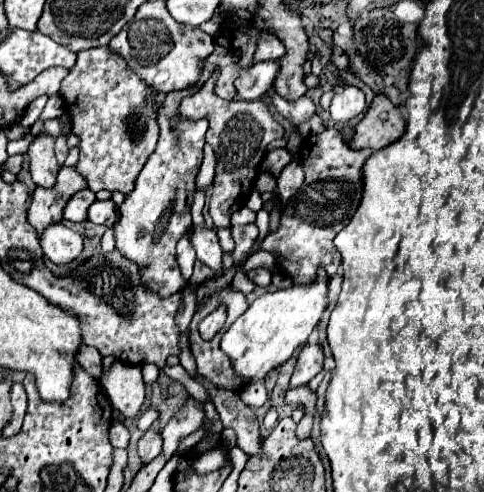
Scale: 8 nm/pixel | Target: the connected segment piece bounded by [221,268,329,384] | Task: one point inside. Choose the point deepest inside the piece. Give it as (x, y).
(266, 334)

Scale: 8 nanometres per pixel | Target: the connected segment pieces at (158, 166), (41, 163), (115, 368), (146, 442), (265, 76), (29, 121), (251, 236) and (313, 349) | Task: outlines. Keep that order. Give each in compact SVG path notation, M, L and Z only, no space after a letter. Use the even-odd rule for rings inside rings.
M173 92L165 96L165 110L161 110L157 120L161 128L157 148L143 166L135 182L135 190L119 206L121 220L115 226L115 248L127 260L137 264L141 284L157 292L161 298L169 298L171 294L181 292L185 286L177 266L175 244L191 226L189 210L195 194L195 176L203 160L207 132L207 120L171 120L171 110L177 110L179 100L185 96L189 96L189 92ZM173 126L177 126L177 130L173 130Z
M39 136L27 156L31 160L31 176L33 176L33 182L41 188L53 188L55 182L57 182L57 172L59 172L59 162L53 154L53 138L51 136Z
M115 360L109 370L105 370L99 378L105 394L111 400L115 410L121 410L125 418L135 418L141 410L145 398L145 382L141 376L141 366L125 364Z
M147 430L141 440L139 440L139 458L141 458L141 468L147 466L151 460L163 454L163 438L155 430Z
M267 60L245 68L235 80L235 88L239 98L257 100L273 88L273 80L279 72L279 60Z
M42 95L36 98L25 110L25 112L17 119L17 122L21 124L23 127L30 128L41 115L45 104L48 101L47 95Z
M247 224L247 226L233 226L231 234L235 240L233 260L241 260L251 250L255 238L259 236L259 230L257 230L257 224Z
M311 340L303 346L293 378L291 378L291 388L307 384L313 376L317 376L323 370L323 348L319 346L319 342Z

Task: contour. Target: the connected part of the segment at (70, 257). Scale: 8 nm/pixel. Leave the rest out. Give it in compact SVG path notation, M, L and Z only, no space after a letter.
M53 224L41 236L41 246L43 246L45 256L53 264L63 266L63 264L69 264L81 256L83 238L79 232L67 228L63 224Z

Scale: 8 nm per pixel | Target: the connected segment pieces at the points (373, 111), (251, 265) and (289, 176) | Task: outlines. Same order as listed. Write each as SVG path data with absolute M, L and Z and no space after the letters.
M377 94L369 112L355 128L355 136L351 138L351 148L371 148L381 150L393 142L397 142L405 132L405 118L397 106L385 94Z
M260 249L256 253L252 254L245 262L243 271L247 273L249 270L264 267L269 270L273 270L276 265L276 258L269 251Z
M293 160L289 166L283 168L283 172L277 178L277 192L279 192L281 204L287 204L293 198L293 194L301 188L303 178L305 178L305 174L301 170L299 160Z

